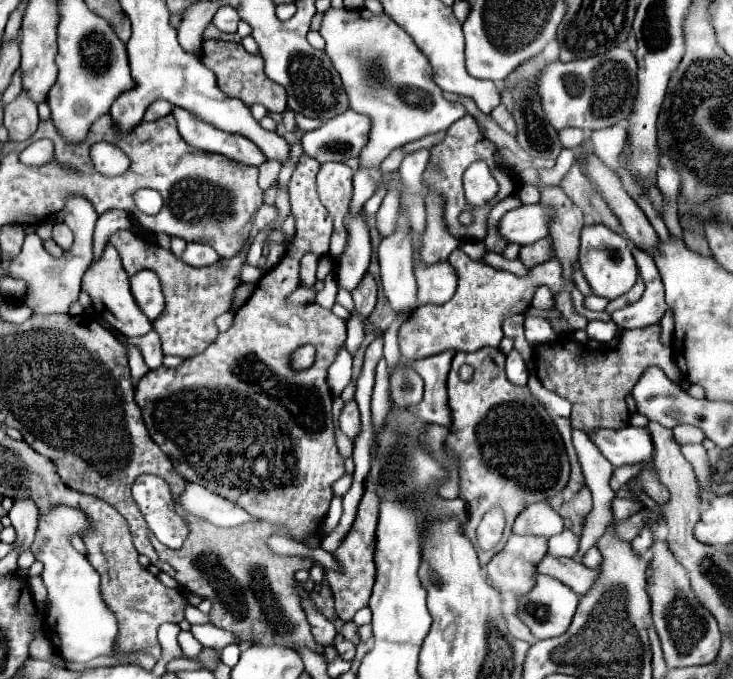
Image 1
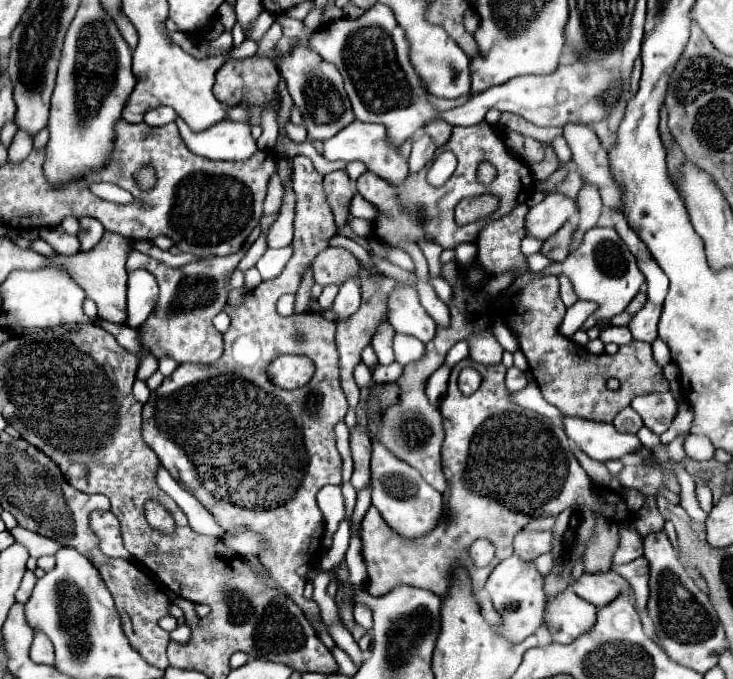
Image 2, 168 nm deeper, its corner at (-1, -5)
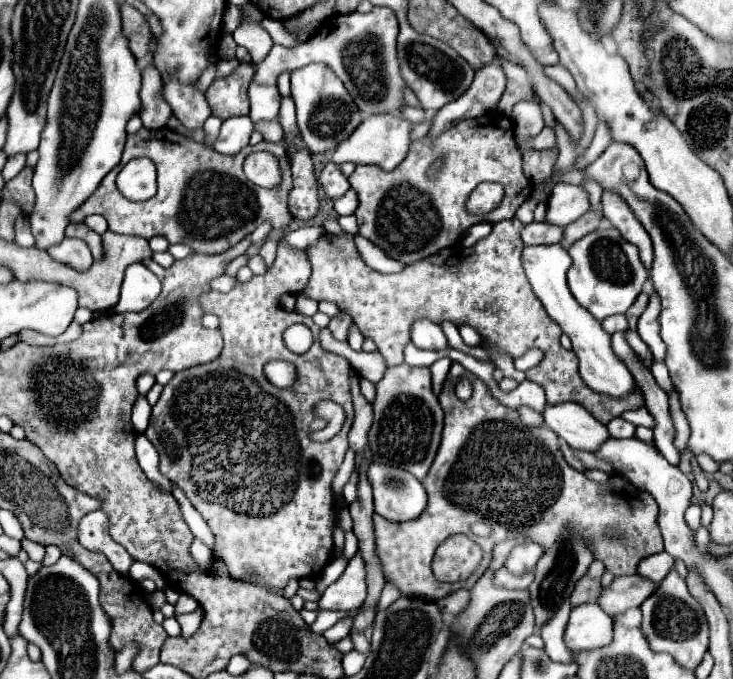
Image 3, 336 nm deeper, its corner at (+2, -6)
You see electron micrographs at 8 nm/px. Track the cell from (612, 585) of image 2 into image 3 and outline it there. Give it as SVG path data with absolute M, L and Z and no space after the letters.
M618 577L612 581L608 589L602 589L602 595L598 599L598 605L608 615L620 615L630 607L640 607L644 599L648 599L658 589L658 583L642 577Z

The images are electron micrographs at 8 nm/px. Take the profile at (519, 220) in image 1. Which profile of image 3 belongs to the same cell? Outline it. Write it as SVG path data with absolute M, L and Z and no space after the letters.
M558 183L552 189L548 207L550 209L546 213L546 221L550 221L552 225L564 227L590 211L590 199L588 199L588 193L580 185Z

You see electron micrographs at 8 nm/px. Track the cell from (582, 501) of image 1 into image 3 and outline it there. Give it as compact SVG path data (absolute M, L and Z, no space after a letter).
M584 575L574 587L574 591L570 595L570 603L572 603L572 607L578 607L582 603L594 603L600 597L600 591L602 591L600 581L590 581L590 577Z

